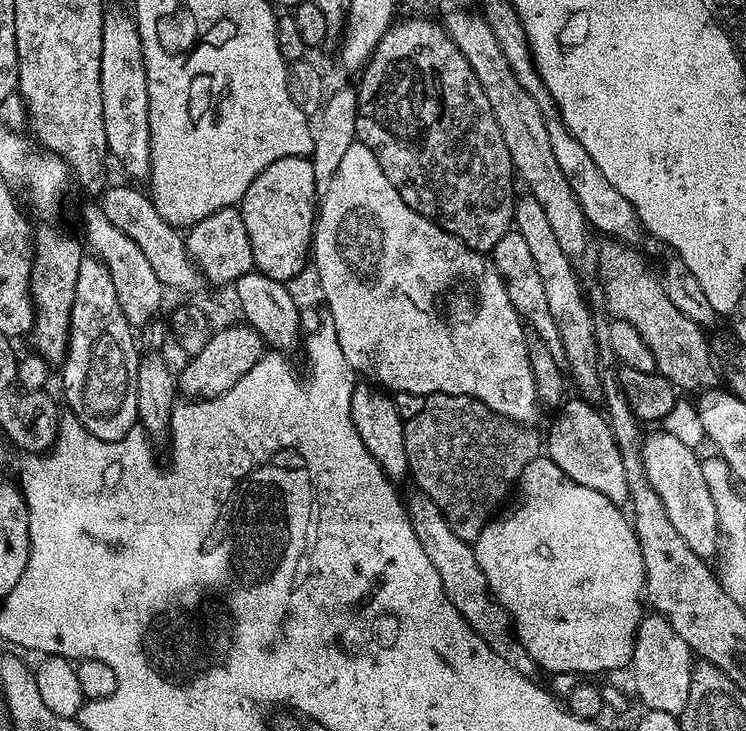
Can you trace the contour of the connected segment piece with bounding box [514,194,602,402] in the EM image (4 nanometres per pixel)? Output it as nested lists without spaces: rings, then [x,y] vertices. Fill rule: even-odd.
[[[521,195],[516,202],[514,210],[514,228],[522,234],[523,240],[528,244],[530,255],[534,258],[534,267],[538,270],[538,278],[542,278],[542,290],[546,293],[546,302],[550,305],[550,314],[554,317],[554,322],[558,326],[558,338],[562,338],[562,350],[564,351],[564,364],[567,375],[571,383],[576,383],[576,388],[581,397],[589,402],[596,402],[602,396],[602,375],[600,376],[600,348],[596,345],[596,326],[592,322],[592,312],[588,309],[588,300],[584,297],[584,292],[580,289],[581,277],[578,275],[576,267],[572,265],[572,260],[566,258],[566,253],[562,251],[562,246],[558,246],[558,237],[554,235],[554,229],[550,227],[550,221],[542,211],[542,206],[533,196]]]

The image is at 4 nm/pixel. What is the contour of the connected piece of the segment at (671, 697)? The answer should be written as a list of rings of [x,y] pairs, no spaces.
[[[645,615],[636,631],[636,645],[632,655],[630,673],[636,679],[636,692],[648,710],[662,710],[666,714],[679,714],[690,698],[690,674],[694,663],[692,647],[670,626],[666,617]]]

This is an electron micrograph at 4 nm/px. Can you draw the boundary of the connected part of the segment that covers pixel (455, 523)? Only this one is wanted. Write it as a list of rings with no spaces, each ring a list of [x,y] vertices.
[[[434,392],[424,397],[422,414],[403,423],[408,471],[412,476],[416,475],[415,487],[426,493],[438,510],[442,510],[446,522],[450,522],[450,530],[469,542],[476,541],[478,534],[482,534],[484,527],[493,519],[500,499],[511,488],[513,491],[526,466],[530,466],[530,462],[534,462],[542,452],[542,436],[535,432],[535,427],[507,420],[487,408],[481,400],[469,396]]]

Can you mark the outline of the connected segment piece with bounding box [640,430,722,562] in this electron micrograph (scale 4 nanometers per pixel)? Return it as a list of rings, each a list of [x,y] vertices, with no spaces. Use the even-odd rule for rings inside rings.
[[[656,430],[643,437],[640,453],[646,478],[650,486],[654,486],[654,494],[662,498],[662,506],[666,506],[666,518],[670,518],[674,530],[686,538],[686,546],[690,546],[694,554],[704,561],[711,561],[711,556],[721,551],[722,537],[718,526],[718,510],[714,510],[706,478],[702,478],[701,457],[697,449],[685,446],[683,442],[678,442],[678,438],[663,430]]]

